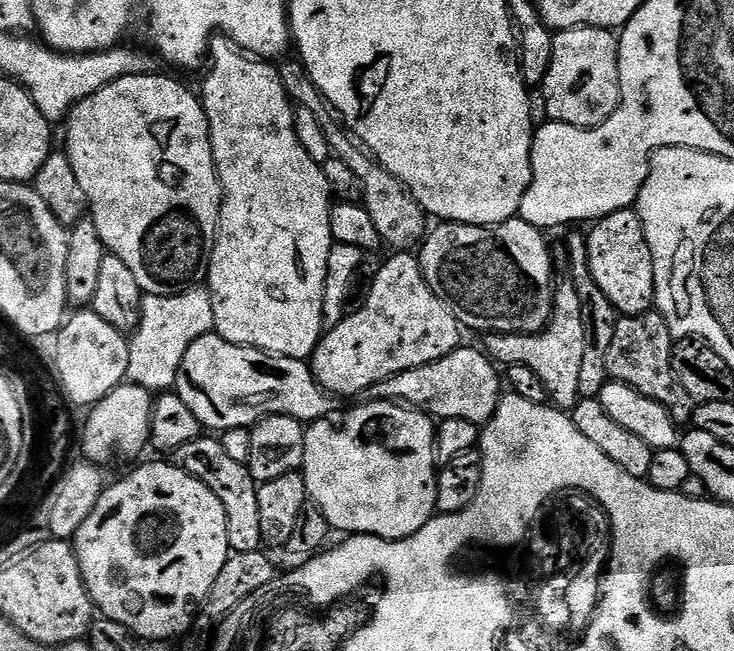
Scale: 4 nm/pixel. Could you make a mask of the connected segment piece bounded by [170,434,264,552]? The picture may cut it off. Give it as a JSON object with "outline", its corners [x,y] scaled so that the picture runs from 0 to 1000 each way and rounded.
{"outline":[[[275,667],[267,676],[253,679],[253,685],[243,685],[233,696],[233,711],[249,725],[257,725],[275,742],[285,743],[297,759],[311,797],[311,840],[316,848],[346,848],[356,840],[360,829],[357,796],[351,790],[351,740],[343,733],[337,713],[319,710],[313,697],[308,697],[308,685],[302,685],[298,673],[289,667]]]}

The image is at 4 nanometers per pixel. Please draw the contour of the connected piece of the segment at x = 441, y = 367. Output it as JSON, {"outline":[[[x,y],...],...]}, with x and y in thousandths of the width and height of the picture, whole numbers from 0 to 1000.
{"outline":[[[628,531],[608,544],[608,550],[597,550],[597,556],[576,559],[564,568],[533,578],[523,588],[512,591],[511,613],[549,618],[582,633],[595,647],[635,642],[635,648],[658,654],[676,634],[676,625],[684,613],[684,578],[676,573],[677,561],[655,536],[654,541],[649,535]]]}

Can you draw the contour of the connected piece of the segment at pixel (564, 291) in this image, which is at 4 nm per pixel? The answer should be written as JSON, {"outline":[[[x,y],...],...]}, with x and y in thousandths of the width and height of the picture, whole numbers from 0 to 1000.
{"outline":[[[778,433],[764,435],[757,445],[757,464],[752,495],[740,510],[715,513],[708,507],[676,507],[663,518],[662,541],[677,561],[715,559],[744,587],[748,616],[764,630],[783,627],[790,614],[787,579],[793,550],[798,545],[801,508],[793,488],[793,464],[785,441]]]}

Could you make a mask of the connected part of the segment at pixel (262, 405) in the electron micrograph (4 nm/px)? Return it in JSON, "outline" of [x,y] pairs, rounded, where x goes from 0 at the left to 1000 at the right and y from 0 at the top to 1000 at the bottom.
{"outline":[[[298,513],[270,519],[253,538],[237,602],[253,618],[264,642],[294,667],[320,657],[342,659],[364,639],[394,639],[410,648],[437,645],[455,627],[454,610],[443,602],[416,555],[308,525]]]}

